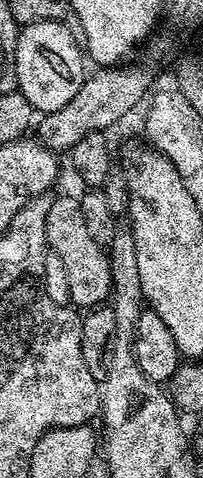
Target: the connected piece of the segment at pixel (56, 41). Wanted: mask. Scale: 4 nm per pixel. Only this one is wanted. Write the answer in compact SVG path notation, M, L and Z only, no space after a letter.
M55 19L25 23L19 28L16 37L16 85L26 101L30 101L33 112L47 113L70 105L84 84L86 55L77 32L72 32L66 24Z

